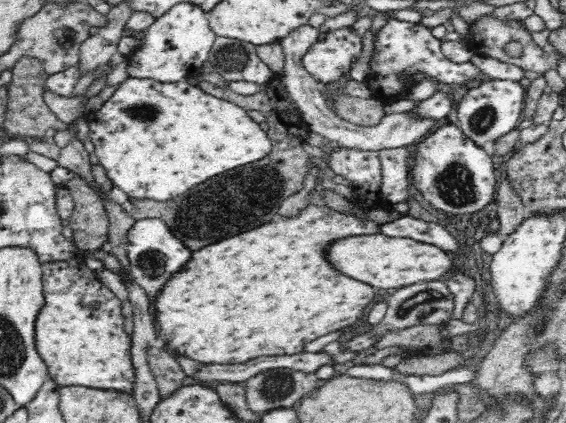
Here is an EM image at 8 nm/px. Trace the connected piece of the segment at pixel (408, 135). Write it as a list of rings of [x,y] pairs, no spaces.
[[[303,25],[278,42],[284,54],[283,68],[279,71],[279,81],[281,81],[289,100],[302,112],[302,122],[305,123],[307,132],[317,132],[317,134],[327,137],[335,145],[341,144],[347,148],[377,151],[381,150],[381,148],[397,148],[397,146],[408,144],[417,145],[437,129],[441,118],[424,116],[419,111],[392,111],[386,113],[381,122],[372,127],[354,125],[345,119],[337,117],[336,113],[327,107],[325,98],[321,95],[322,88],[319,83],[303,64],[303,57],[307,54],[309,48],[323,36],[321,27],[315,28],[314,26]]]

